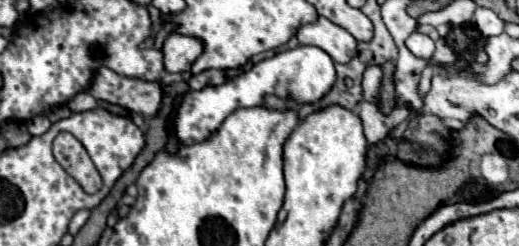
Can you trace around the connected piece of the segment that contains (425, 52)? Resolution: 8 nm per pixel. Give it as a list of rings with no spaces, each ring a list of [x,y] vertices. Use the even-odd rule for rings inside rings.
[[[413,32],[413,34],[407,38],[405,46],[407,46],[417,58],[423,58],[423,60],[429,60],[429,58],[433,56],[433,52],[435,52],[435,42],[433,42],[429,36],[419,34],[419,32]]]

